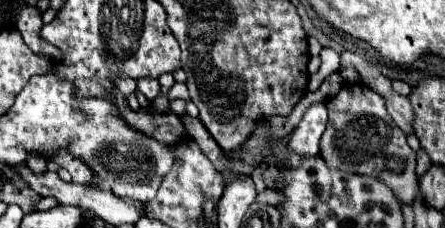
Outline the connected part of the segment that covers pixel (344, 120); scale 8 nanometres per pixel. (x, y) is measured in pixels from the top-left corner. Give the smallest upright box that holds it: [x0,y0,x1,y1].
[320,83,418,205]

